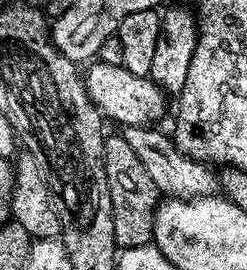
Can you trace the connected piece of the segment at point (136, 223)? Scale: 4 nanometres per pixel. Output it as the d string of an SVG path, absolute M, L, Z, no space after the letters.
M109 133L104 140L104 167L106 168L106 184L110 188L110 204L114 216L114 236L117 247L147 246L152 242L154 232L154 216L158 205L158 191L154 180L150 180L150 172L142 165L142 160L126 144L119 133Z

